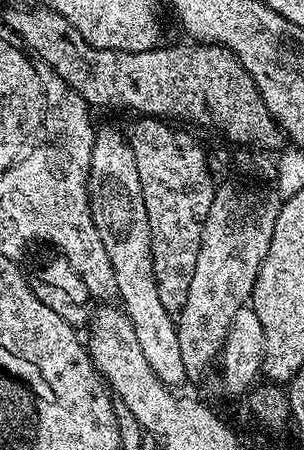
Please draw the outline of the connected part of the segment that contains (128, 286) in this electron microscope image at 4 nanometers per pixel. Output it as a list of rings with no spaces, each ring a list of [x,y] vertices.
[[[100,126],[95,132],[87,192],[91,198],[93,223],[101,233],[105,253],[109,253],[109,261],[117,277],[118,298],[131,318],[141,353],[145,353],[149,369],[157,373],[165,386],[179,389],[182,383],[188,382],[188,378],[185,365],[181,362],[181,345],[177,345],[177,323],[172,312],[161,305],[161,297],[157,297],[149,213],[145,209],[141,177],[137,173],[137,161],[133,157],[128,136],[124,132],[122,135],[115,127]]]

